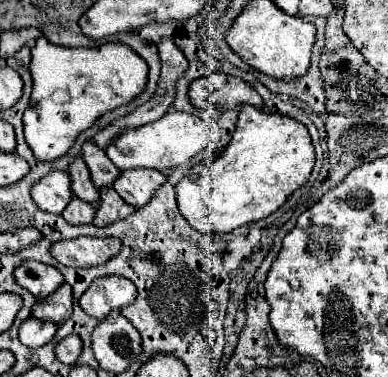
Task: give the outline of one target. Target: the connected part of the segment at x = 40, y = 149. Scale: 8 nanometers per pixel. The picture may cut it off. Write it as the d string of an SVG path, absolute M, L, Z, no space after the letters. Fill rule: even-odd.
M39 38L31 50L29 72L33 78L33 92L29 108L23 114L23 128L25 140L39 160L57 160L59 156L63 156L63 152L71 148L79 132L93 126L95 120L105 112L131 102L145 90L147 84L147 62L143 62L143 58L127 44L119 42L107 42L95 48L65 48Z

